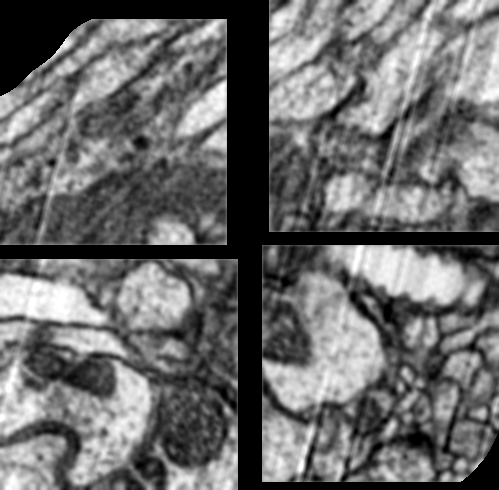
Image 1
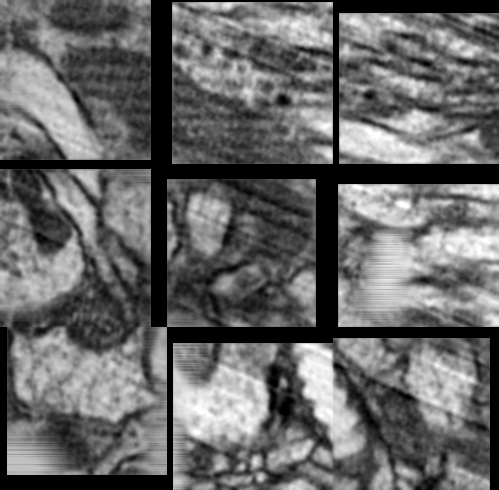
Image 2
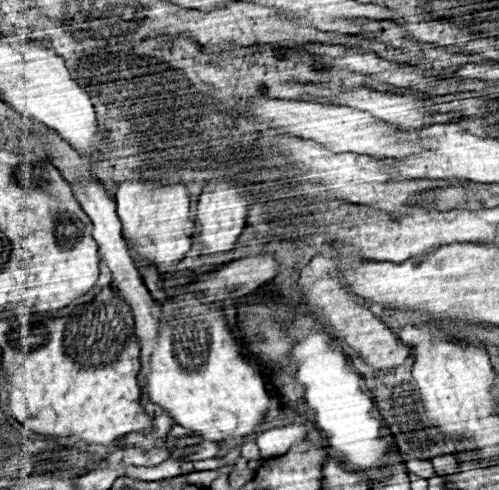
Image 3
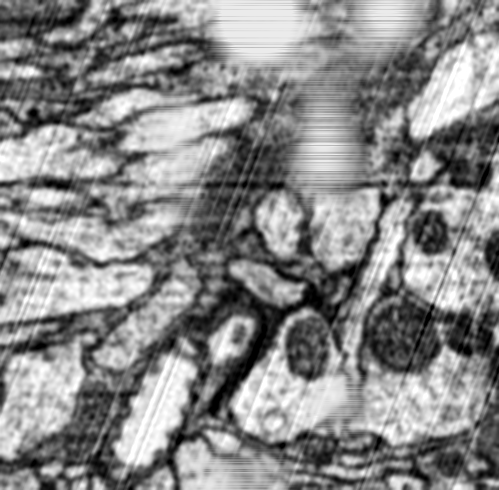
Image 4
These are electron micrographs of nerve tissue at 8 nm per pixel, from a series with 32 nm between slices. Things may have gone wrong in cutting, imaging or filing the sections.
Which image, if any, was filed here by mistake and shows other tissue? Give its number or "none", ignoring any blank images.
none

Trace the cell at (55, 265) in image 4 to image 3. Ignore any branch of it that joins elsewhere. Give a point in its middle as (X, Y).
(474, 280)

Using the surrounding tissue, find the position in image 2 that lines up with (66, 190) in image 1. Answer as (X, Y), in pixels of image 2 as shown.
(197, 80)

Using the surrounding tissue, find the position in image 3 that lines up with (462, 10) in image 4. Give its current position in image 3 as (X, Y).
(36, 10)

